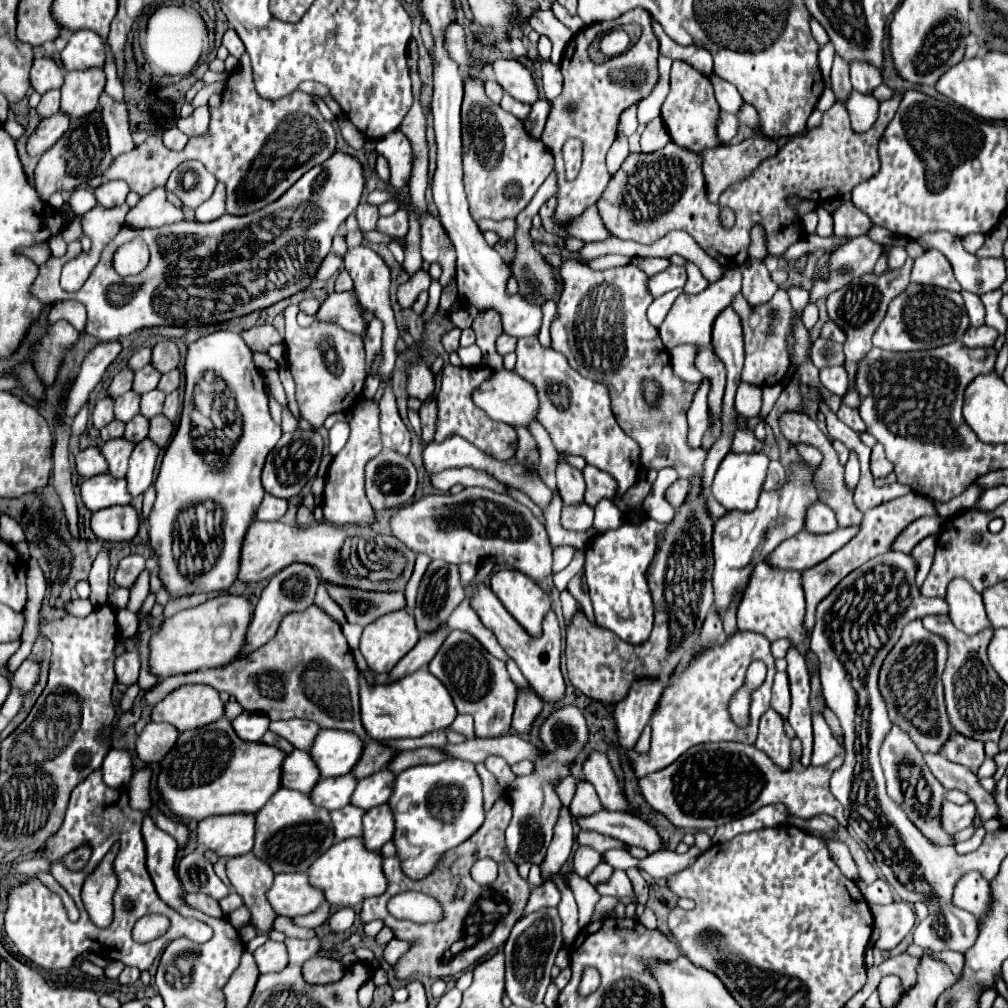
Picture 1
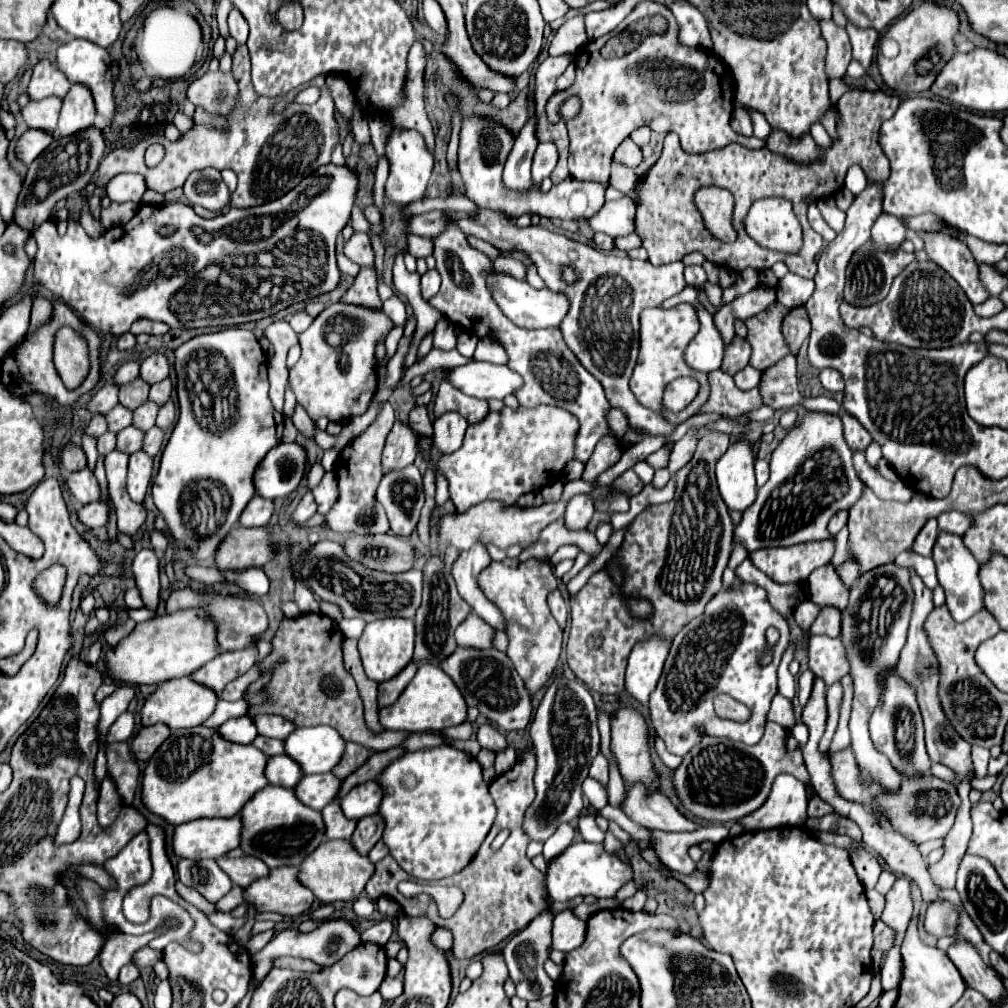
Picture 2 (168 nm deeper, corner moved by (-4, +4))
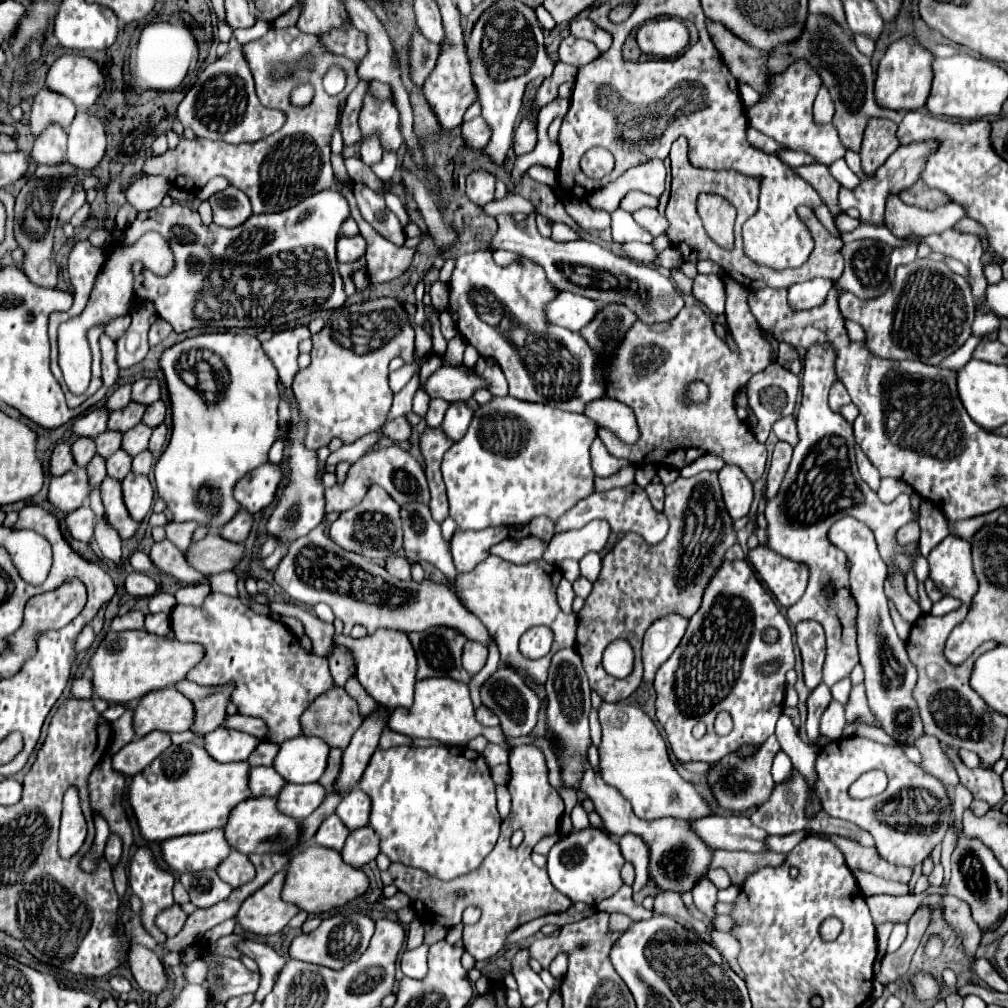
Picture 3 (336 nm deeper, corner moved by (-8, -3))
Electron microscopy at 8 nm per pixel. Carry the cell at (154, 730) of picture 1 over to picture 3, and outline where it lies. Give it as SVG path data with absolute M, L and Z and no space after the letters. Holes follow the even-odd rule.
M152 731L142 739L130 741L128 745L124 745L114 757L112 757L112 765L118 773L130 777L140 773L146 765L150 765L162 751L166 751L170 747L170 735L164 731Z

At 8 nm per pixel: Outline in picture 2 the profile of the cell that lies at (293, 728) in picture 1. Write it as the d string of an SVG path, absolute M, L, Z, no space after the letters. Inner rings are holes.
M256 714L250 716L252 722L256 724L256 730L260 736L268 736L268 738L278 738L284 740L290 732L294 732L296 726L292 726L288 720L276 716L276 714Z

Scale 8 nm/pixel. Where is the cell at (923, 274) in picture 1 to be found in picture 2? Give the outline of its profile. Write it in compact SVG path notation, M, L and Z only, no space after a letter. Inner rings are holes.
M918 232L918 236L930 260L942 266L964 288L972 304L982 304L982 300L990 298L984 284L980 284L978 264L960 238L944 236L942 232Z

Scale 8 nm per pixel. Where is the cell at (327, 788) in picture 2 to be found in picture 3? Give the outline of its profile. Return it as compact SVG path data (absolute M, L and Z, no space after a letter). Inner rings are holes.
M308 783L304 787L286 785L284 791L278 795L278 807L284 815L292 815L294 819L306 819L326 797L326 789L320 783Z

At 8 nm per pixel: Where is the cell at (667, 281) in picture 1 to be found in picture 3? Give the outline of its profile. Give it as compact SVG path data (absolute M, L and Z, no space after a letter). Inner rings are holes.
M696 275L694 277L694 297L702 301L710 313L724 313L724 283L718 275Z

